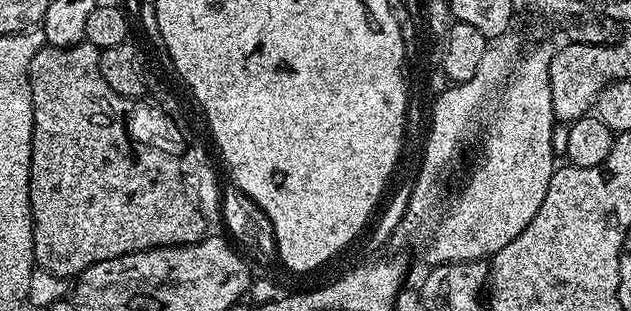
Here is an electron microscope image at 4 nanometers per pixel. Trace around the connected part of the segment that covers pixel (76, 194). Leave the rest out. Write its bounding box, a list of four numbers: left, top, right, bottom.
[28,42,208,281]

